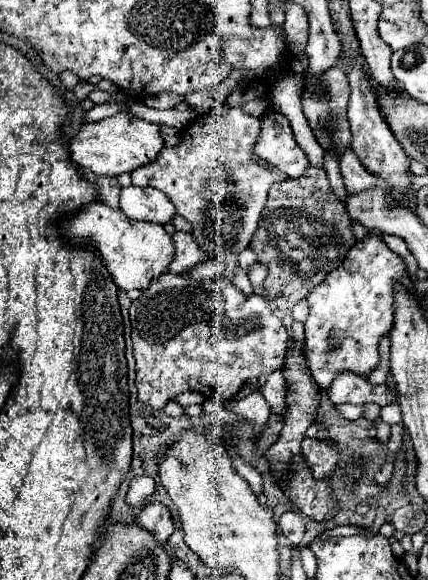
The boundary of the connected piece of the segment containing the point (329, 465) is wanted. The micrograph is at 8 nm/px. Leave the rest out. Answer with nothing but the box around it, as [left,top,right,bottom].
[303,439,339,479]

